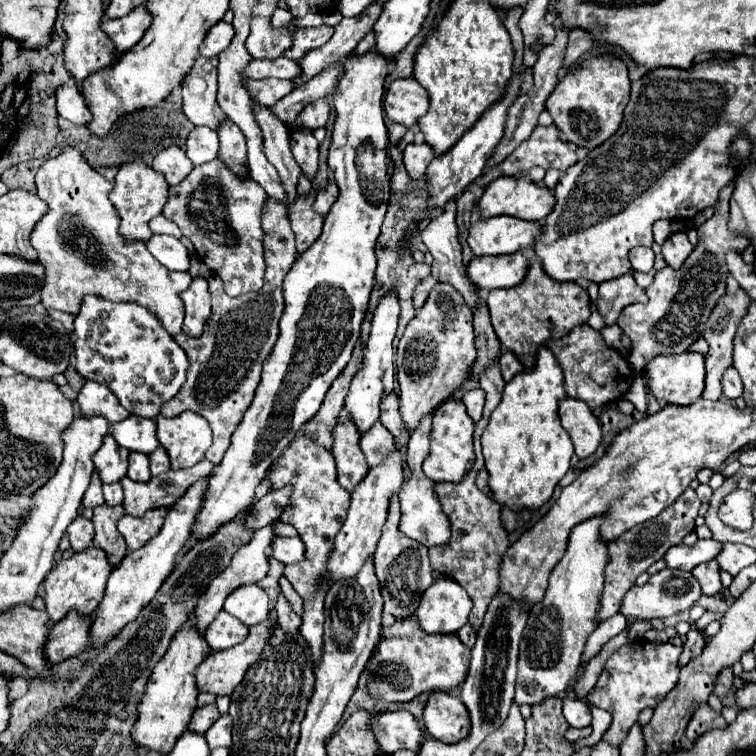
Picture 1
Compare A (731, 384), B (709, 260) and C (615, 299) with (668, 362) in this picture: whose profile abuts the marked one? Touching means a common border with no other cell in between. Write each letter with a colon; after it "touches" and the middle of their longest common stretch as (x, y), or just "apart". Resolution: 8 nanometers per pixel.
A: apart
B: touches (663, 355)
C: apart

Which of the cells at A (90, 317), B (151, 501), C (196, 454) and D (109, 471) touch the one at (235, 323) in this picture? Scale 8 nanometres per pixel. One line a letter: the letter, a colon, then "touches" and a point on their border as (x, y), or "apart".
A: touches (185, 373)
B: touches (209, 460)
C: touches (201, 417)
D: apart

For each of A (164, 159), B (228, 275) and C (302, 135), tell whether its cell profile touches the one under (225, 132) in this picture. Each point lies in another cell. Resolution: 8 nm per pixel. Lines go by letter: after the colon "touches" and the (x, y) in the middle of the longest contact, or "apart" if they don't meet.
A: apart
B: touches (229, 170)
C: apart

